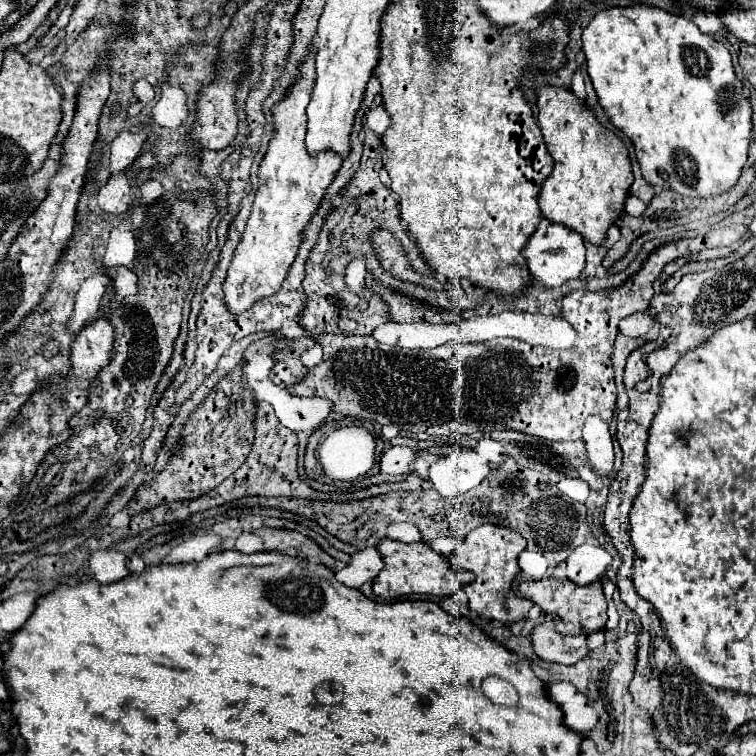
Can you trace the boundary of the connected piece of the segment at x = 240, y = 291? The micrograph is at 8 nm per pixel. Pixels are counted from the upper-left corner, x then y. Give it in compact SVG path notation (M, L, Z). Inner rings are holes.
M311 47L305 63L301 65L301 79L287 97L273 109L275 133L269 143L269 151L259 167L259 189L255 193L251 217L247 221L243 239L233 255L233 261L223 283L223 303L231 315L239 315L253 307L259 299L279 291L285 281L291 263L297 257L299 245L303 241L303 231L311 217L317 213L321 199L335 179L341 159L331 151L309 155L305 149L307 115L305 107L309 103L315 85L315 47Z

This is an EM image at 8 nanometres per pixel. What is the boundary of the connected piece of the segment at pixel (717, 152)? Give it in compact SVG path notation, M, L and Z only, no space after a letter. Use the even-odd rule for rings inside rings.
M633 5L599 11L583 31L583 53L601 107L611 125L631 139L649 185L703 199L721 195L737 183L749 157L753 111L751 103L741 97L741 81L723 43L703 35L685 17L651 5Z

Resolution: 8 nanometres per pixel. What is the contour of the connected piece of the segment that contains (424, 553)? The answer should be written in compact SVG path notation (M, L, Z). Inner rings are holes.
M383 539L377 545L385 567L373 581L373 593L381 597L383 601L393 601L403 595L411 593L421 593L421 595L453 595L459 587L465 587L475 579L471 571L461 571L449 563L447 557L435 553L427 543L401 543L401 541L391 541Z

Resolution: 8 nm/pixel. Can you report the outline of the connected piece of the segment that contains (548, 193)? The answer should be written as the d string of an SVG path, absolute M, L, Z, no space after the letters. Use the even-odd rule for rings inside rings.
M543 87L537 93L539 127L545 137L549 155L553 157L553 173L545 179L539 193L543 219L561 223L577 231L591 245L601 245L607 229L623 215L625 199L633 183L629 153L613 131L601 127L593 111L579 103L565 87Z

